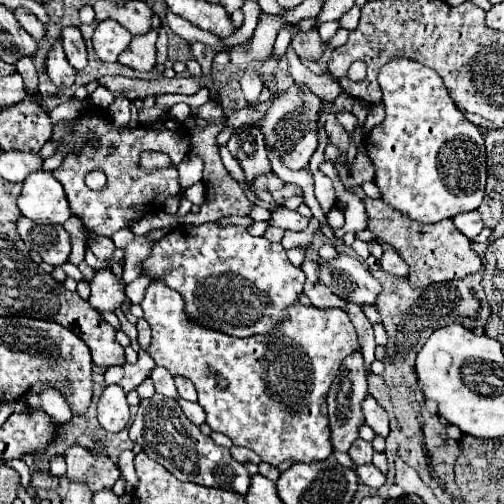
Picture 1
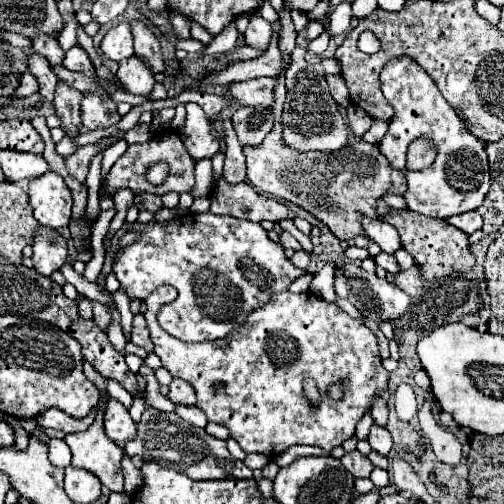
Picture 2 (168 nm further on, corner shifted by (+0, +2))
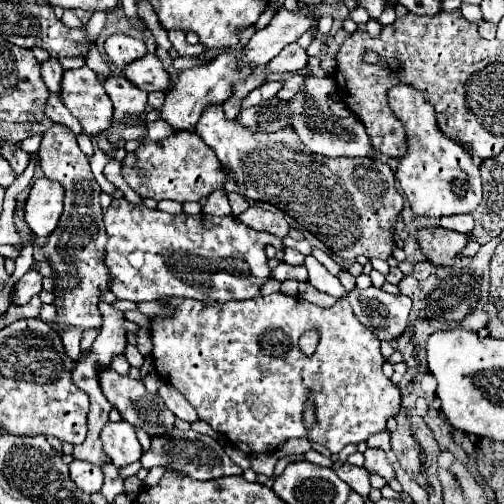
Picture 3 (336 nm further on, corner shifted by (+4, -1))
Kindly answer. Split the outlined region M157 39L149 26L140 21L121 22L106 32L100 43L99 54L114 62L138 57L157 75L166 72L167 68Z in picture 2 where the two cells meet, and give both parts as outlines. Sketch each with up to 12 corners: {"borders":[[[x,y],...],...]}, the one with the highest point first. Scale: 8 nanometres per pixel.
{"borders":[[[133,21],[134,56],[154,75],[166,72],[160,42],[149,26]],[[130,23],[114,25],[99,54],[120,62],[134,56]]]}

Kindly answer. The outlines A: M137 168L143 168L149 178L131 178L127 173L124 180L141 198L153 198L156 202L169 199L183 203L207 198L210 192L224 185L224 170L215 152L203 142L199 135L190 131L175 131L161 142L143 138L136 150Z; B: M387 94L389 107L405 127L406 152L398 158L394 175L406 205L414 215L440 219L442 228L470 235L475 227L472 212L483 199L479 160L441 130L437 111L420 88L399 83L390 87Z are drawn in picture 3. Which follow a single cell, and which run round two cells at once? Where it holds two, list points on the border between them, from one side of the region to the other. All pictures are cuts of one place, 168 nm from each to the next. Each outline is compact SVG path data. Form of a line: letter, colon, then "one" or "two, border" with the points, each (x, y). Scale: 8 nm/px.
A: one
B: two, border (471, 213), (444, 215), (439, 218)

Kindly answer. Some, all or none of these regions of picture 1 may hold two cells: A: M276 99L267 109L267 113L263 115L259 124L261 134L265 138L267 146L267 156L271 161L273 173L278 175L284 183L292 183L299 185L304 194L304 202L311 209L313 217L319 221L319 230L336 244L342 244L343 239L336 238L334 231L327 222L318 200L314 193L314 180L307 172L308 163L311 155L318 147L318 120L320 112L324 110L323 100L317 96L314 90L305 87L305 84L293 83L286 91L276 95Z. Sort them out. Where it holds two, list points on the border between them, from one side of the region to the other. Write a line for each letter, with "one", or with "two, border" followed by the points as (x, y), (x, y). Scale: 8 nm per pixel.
A: two, border (268, 146), (286, 167), (293, 170), (306, 169)

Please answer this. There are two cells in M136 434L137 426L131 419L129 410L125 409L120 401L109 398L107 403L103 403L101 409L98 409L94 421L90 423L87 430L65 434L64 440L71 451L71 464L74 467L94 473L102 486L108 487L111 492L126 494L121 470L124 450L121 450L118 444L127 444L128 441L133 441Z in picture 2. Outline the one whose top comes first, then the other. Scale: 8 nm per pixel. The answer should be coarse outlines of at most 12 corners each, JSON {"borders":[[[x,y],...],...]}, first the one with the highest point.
{"borders":[[[109,398],[104,429],[110,441],[127,444],[137,434],[129,410]],[[106,402],[87,430],[65,434],[71,464],[126,494],[124,450],[105,433]]]}

